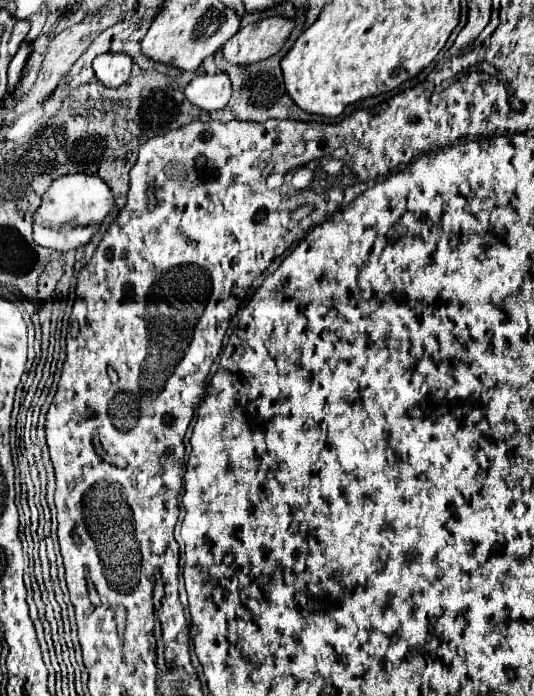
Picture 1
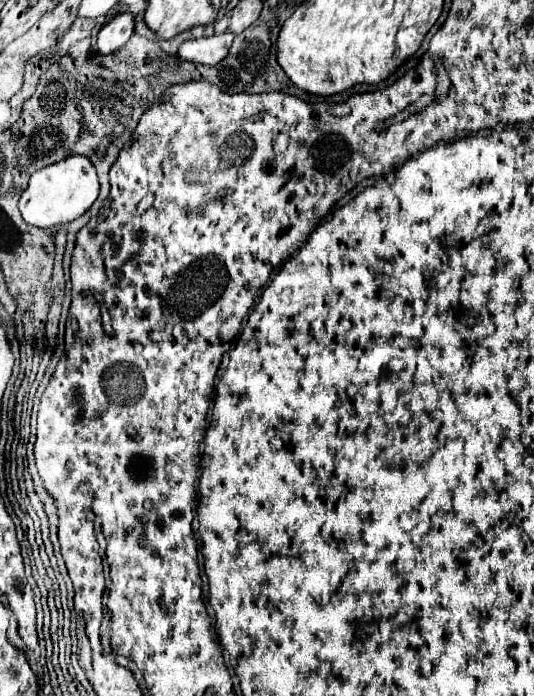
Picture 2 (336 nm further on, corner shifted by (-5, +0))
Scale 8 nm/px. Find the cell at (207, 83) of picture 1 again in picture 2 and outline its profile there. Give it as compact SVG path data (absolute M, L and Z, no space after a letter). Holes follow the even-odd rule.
M214 33L210 37L190 39L178 47L178 57L202 65L218 65L226 57L232 39L232 33Z

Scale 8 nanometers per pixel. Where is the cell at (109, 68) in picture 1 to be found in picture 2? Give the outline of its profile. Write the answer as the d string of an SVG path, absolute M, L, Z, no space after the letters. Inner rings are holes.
M118 13L108 23L102 25L96 43L102 53L112 53L120 49L134 33L134 15L132 13Z

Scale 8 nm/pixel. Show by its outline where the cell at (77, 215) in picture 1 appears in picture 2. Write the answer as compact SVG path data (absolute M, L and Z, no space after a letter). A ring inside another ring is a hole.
M70 155L58 163L42 167L30 175L28 187L18 201L18 209L28 225L34 227L56 227L70 223L84 215L98 197L96 169L84 155Z

